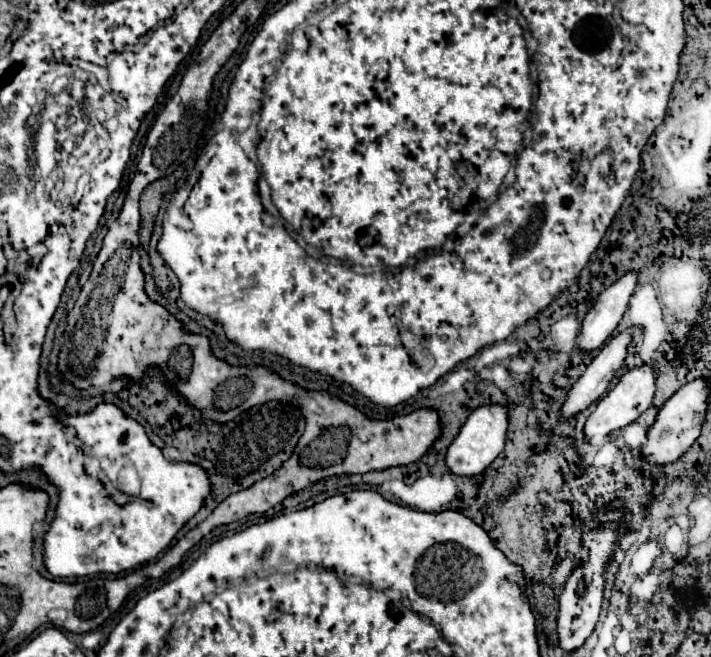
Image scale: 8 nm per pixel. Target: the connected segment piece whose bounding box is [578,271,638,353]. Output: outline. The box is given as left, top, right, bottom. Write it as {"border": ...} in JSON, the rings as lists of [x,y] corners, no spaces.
{"border":[[[630,271],[624,277],[620,277],[612,287],[604,289],[598,295],[596,305],[588,311],[588,315],[582,321],[582,329],[578,335],[580,351],[588,353],[594,349],[600,349],[608,341],[608,337],[618,327],[628,307],[628,301],[636,287],[636,279],[638,279],[638,273]]]}

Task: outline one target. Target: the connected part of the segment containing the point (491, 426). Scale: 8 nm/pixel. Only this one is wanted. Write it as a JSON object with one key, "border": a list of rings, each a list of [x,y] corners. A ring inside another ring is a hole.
{"border":[[[484,405],[474,409],[466,423],[462,425],[460,433],[452,441],[452,445],[446,451],[446,467],[450,473],[458,477],[470,477],[482,473],[504,449],[506,441],[506,429],[508,429],[508,411],[502,405]]]}

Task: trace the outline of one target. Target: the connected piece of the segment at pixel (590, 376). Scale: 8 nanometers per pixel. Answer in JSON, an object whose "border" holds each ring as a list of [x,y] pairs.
{"border":[[[624,331],[618,337],[610,339],[610,343],[604,345],[604,349],[600,349],[600,353],[592,359],[584,375],[568,391],[566,401],[558,411],[562,421],[572,419],[580,411],[586,411],[592,403],[600,399],[600,395],[606,393],[616,371],[624,363],[628,343],[630,343],[630,333]]]}

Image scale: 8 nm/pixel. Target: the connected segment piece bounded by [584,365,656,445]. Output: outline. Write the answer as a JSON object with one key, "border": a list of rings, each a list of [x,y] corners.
{"border":[[[642,365],[636,367],[632,371],[628,371],[618,385],[608,391],[606,397],[602,397],[596,405],[596,409],[592,411],[592,415],[588,417],[588,421],[584,423],[584,439],[588,443],[600,445],[602,439],[606,439],[610,433],[614,433],[616,429],[622,429],[630,423],[634,423],[650,405],[652,405],[652,397],[654,397],[654,381],[656,381],[656,373],[650,365]]]}

